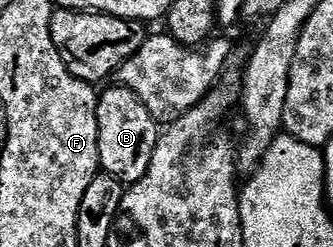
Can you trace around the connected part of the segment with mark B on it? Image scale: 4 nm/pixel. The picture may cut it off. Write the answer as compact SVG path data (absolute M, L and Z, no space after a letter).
M112 87L97 98L101 169L131 186L147 175L159 136L159 123L130 89Z

